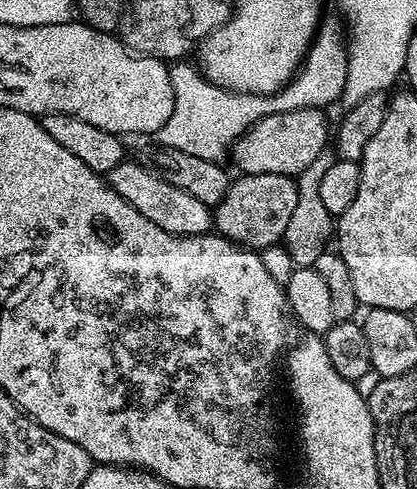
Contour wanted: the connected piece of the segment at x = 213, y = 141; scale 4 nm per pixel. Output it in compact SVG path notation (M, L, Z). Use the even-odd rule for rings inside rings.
M322 23L318 27L313 43L305 53L305 62L296 76L285 87L272 96L256 96L250 92L231 92L212 84L203 75L200 67L189 62L177 62L169 68L173 87L173 109L171 118L155 134L156 143L162 148L183 150L183 154L195 154L195 158L207 158L218 162L226 159L227 153L237 139L252 128L264 116L300 108L328 109L328 104L336 105L341 99L347 82L349 50L347 36L342 25Z

